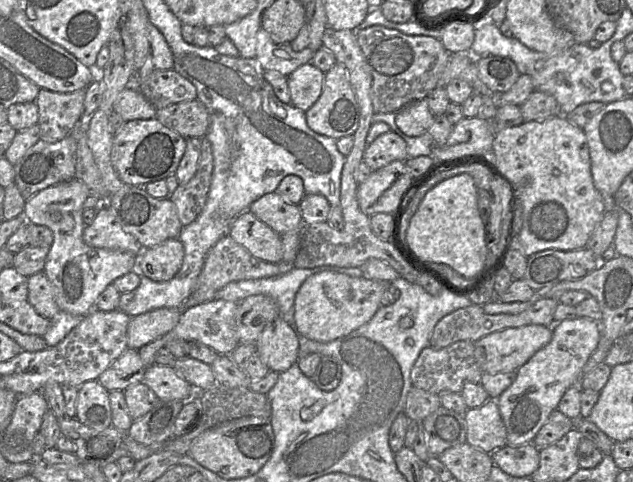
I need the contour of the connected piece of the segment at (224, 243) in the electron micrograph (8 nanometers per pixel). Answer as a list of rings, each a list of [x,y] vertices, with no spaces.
[[[229,233],[219,239],[208,252],[195,290],[218,291],[230,282],[275,277],[288,272],[293,264],[269,263],[253,257],[244,247],[234,241]]]

